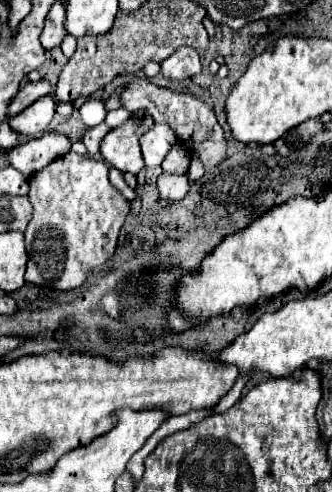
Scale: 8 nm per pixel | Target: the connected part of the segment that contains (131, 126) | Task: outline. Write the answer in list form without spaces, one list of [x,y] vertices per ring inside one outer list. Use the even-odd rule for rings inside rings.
[[[136,111],[124,125],[112,129],[100,147],[104,161],[122,173],[139,173],[145,166],[139,144],[140,135],[148,131],[152,123],[154,119],[150,115]]]

